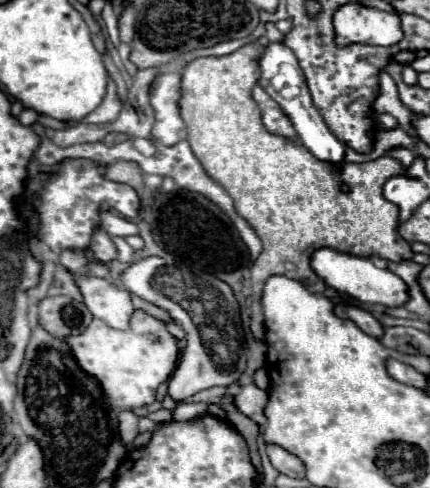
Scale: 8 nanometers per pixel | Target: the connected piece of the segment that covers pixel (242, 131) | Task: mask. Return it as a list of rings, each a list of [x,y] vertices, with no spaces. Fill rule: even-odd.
[[[251,42],[243,46],[239,52],[221,58],[197,58],[183,68],[181,76],[181,116],[187,124],[187,142],[205,168],[205,172],[219,182],[225,192],[233,198],[237,214],[247,220],[247,224],[257,232],[261,238],[263,250],[259,258],[251,266],[251,332],[255,340],[265,340],[263,328],[263,310],[261,310],[261,294],[263,286],[269,276],[283,274],[291,276],[307,286],[309,292],[323,294],[327,284],[309,268],[311,254],[319,248],[333,248],[337,252],[353,254],[353,256],[379,256],[383,260],[401,262],[411,260],[413,250],[411,246],[399,236],[397,232],[397,218],[399,210],[391,202],[381,198],[381,186],[393,178],[405,174],[403,164],[391,156],[377,158],[375,162],[363,164],[341,164],[341,172],[335,174],[333,166],[325,166],[325,162],[317,162],[313,154],[305,150],[301,142],[289,142],[289,138],[269,138],[265,130],[261,130],[261,118],[257,118],[257,106],[253,106],[251,90],[259,80],[259,60],[265,48],[259,42]],[[337,182],[345,182],[349,192],[341,192]],[[289,262],[295,268],[283,268]]]

